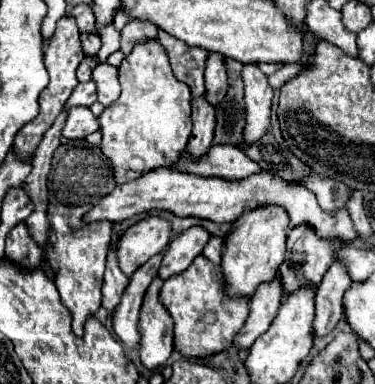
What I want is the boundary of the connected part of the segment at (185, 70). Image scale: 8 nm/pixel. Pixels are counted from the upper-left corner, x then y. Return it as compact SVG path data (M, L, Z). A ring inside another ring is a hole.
M158 32L158 42L164 46L174 76L190 86L192 98L202 96L206 92L204 88L204 68L208 52L204 48L190 48L188 44L172 38L166 32Z

